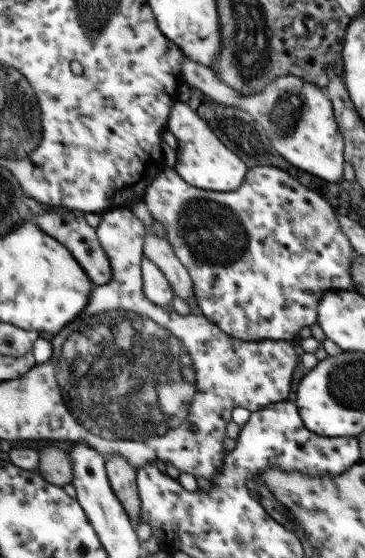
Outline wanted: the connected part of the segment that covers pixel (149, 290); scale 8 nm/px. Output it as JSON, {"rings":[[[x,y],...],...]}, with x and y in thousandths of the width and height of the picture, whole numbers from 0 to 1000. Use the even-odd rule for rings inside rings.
{"rings":[[[392,461],[389,480],[392,522],[419,547],[463,550],[474,539],[474,520],[433,477],[403,461]]]}

